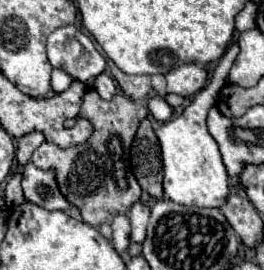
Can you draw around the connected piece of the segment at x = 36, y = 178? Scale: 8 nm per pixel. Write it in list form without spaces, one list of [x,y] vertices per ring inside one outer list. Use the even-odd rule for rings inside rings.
[[[32,163],[24,167],[22,171],[22,191],[26,201],[36,203],[44,209],[66,209],[68,201],[62,197],[54,173],[52,171],[42,171],[34,167]]]

